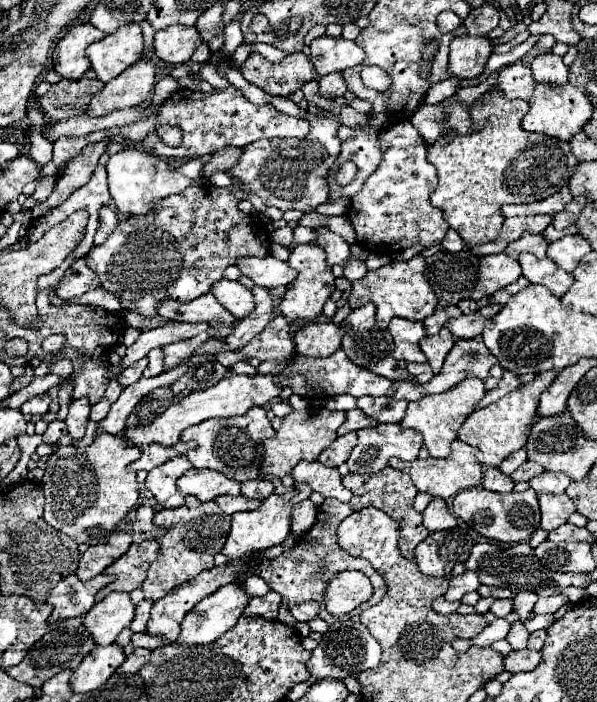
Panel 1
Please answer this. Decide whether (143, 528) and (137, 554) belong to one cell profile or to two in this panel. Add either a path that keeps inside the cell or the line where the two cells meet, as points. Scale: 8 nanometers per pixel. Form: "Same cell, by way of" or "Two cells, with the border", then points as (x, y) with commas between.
Two cells, with the border (133, 542), (135, 544), (140, 544), (142, 543), (142, 541), (147, 541), (148, 539), (157, 540)

